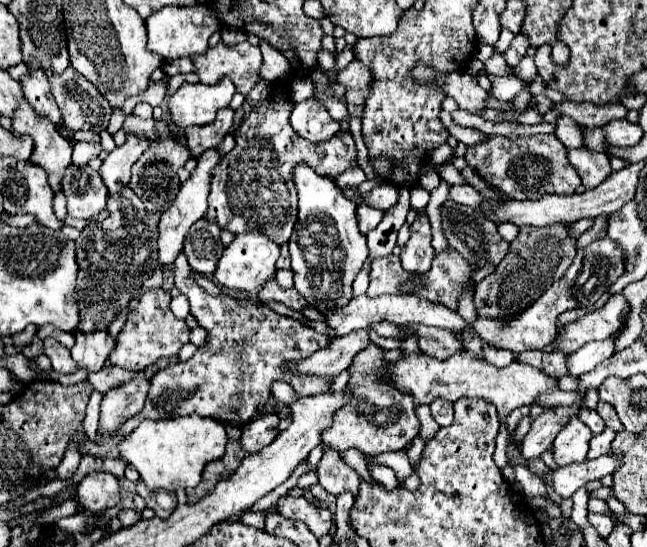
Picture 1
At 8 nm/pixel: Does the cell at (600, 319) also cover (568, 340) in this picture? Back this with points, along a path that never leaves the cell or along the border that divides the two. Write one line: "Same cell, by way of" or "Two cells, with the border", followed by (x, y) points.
Same cell, by way of (584, 329)

